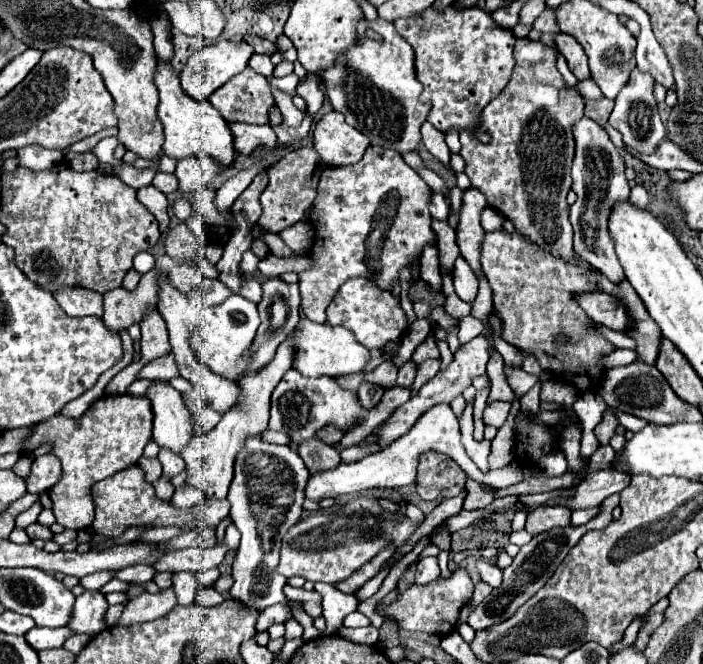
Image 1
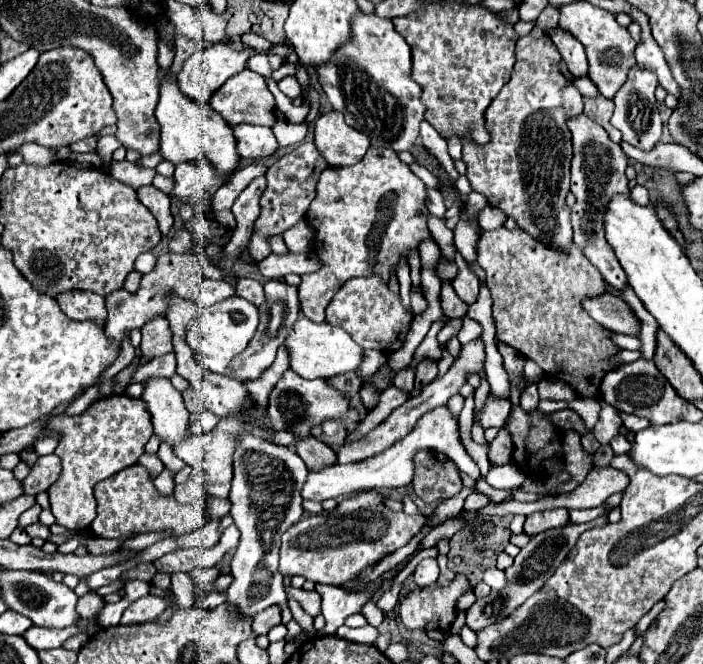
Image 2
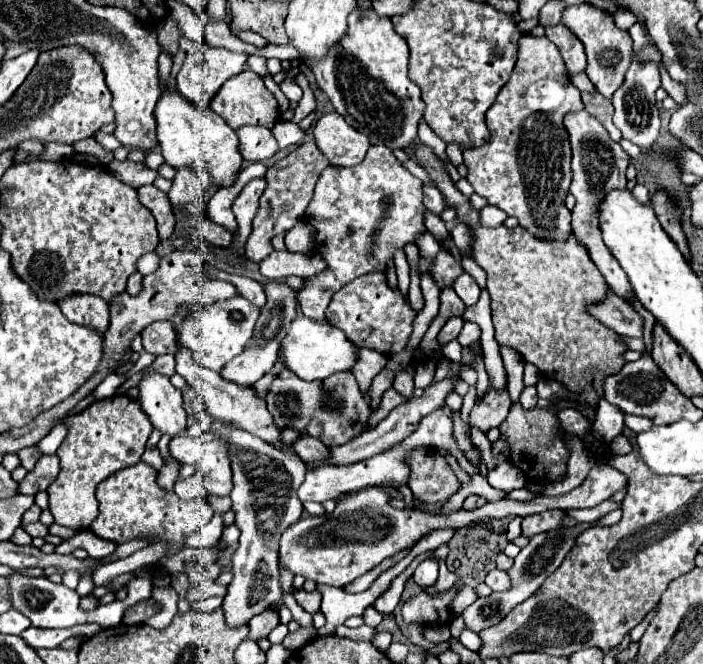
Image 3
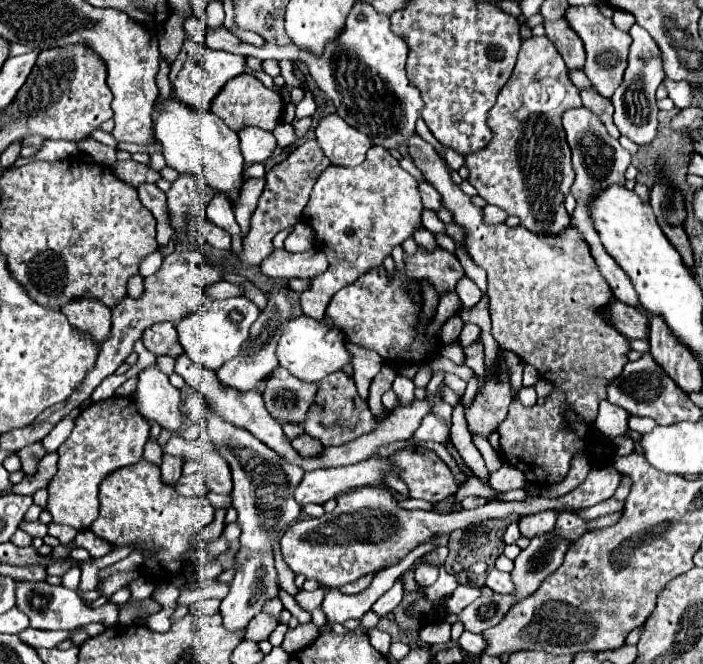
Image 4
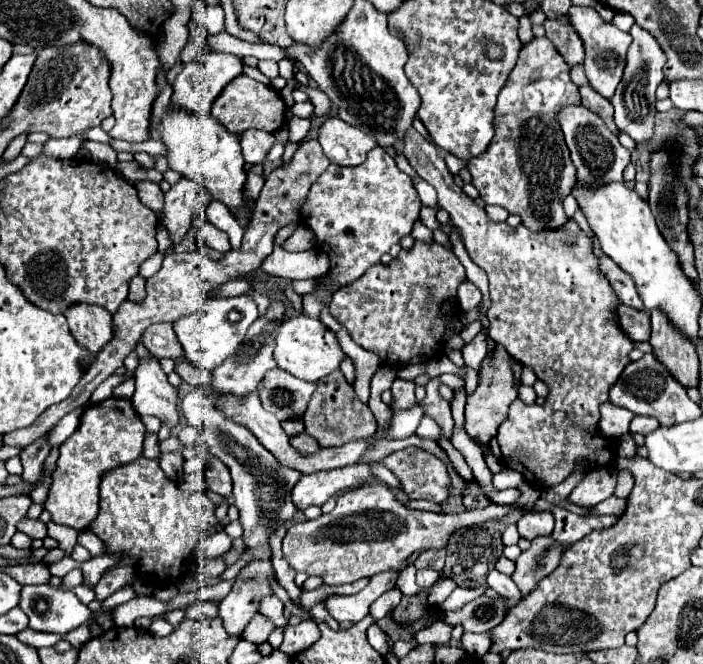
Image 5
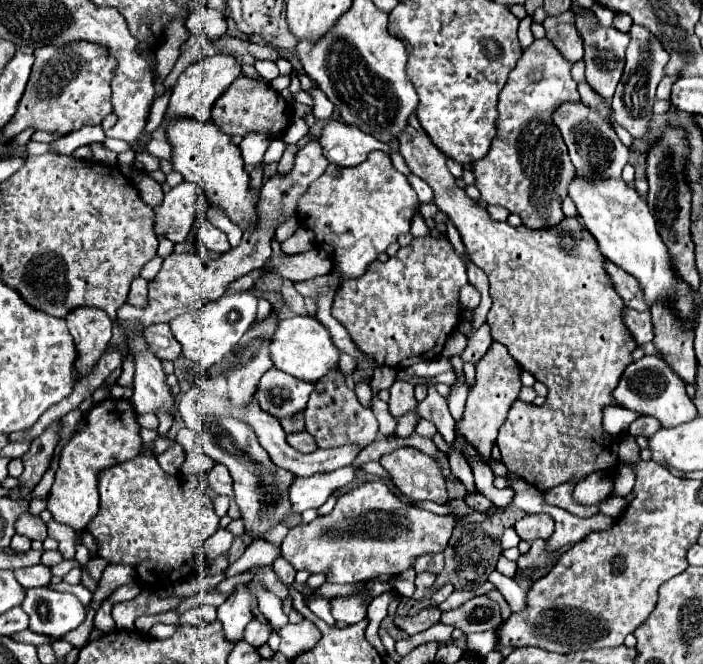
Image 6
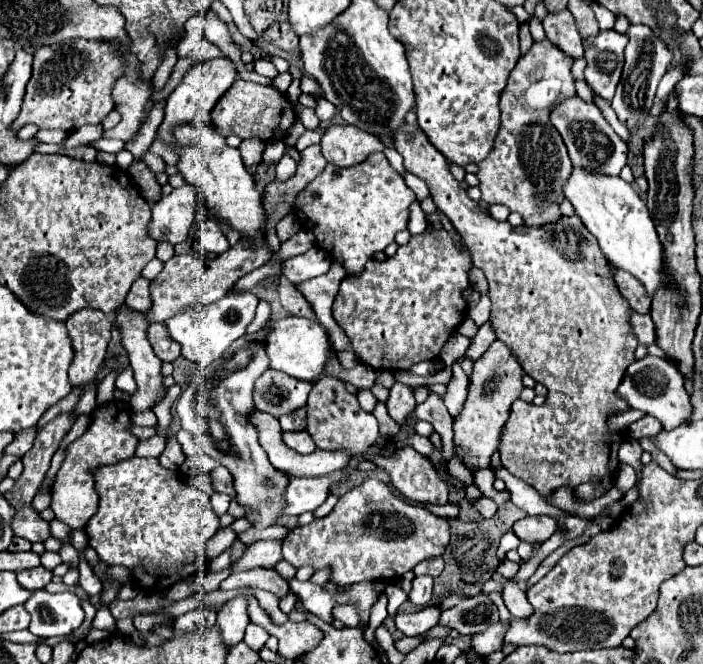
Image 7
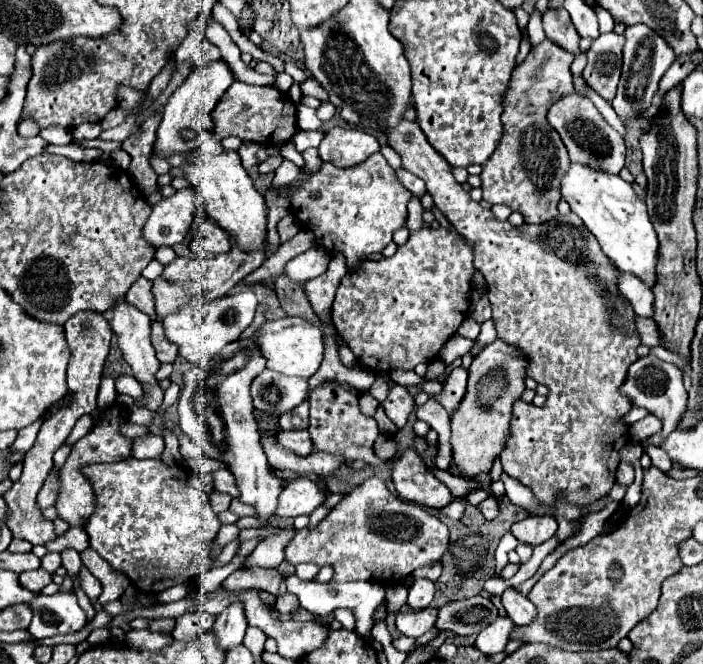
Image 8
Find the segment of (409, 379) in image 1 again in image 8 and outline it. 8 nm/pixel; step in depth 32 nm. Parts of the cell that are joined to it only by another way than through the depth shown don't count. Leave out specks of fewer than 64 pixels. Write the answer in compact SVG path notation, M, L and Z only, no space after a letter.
M396 384L396 386L390 388L390 394L388 394L388 398L382 402L382 406L384 406L388 418L390 418L398 428L402 428L402 426L406 424L406 420L408 420L408 414L414 410L416 404L414 404L414 396L408 392L408 388Z

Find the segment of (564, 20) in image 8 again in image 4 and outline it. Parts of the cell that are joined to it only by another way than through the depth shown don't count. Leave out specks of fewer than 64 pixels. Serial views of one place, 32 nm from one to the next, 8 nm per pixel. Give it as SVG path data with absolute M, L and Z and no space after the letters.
M564 20L544 22L544 28L546 28L546 38L558 48L568 70L582 70L586 62L586 54L584 54L584 44L576 36L576 32L568 28Z

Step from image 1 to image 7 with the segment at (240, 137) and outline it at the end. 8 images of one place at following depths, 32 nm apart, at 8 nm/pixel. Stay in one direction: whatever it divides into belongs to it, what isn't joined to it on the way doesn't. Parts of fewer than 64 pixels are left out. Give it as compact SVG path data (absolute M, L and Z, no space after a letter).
M248 138L248 140L242 140L242 144L240 144L238 150L240 150L240 154L242 154L244 166L246 166L246 168L258 166L258 164L262 162L264 148L266 148L266 140L260 140L260 138Z

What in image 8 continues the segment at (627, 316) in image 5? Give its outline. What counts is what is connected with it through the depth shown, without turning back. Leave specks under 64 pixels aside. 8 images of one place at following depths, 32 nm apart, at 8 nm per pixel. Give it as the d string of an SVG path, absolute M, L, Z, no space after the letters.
M634 316L634 324L636 324L636 332L638 332L642 344L646 344L646 346L658 346L660 344L660 334L658 334L656 322L652 318Z

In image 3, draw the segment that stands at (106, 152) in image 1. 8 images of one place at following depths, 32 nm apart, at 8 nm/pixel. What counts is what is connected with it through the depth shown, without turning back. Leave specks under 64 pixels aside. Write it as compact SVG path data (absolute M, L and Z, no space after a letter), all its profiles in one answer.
M101 130L94 134L95 139L101 144L107 151L115 151L121 146L120 142L115 138L113 134L103 133Z

